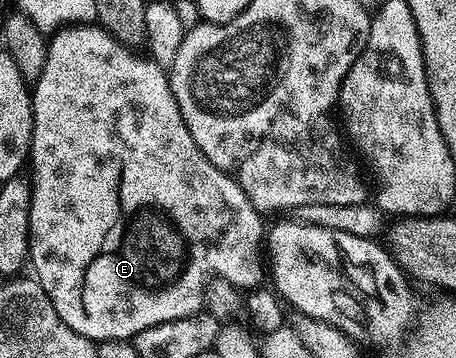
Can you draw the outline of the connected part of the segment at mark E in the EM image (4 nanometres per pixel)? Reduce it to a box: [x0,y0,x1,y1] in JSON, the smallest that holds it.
[28,24,267,340]

